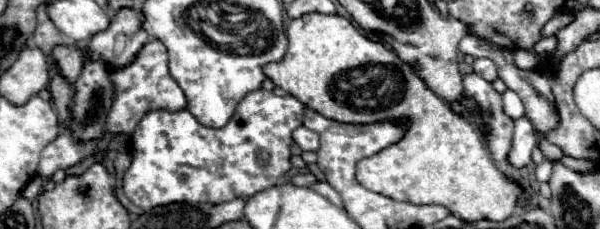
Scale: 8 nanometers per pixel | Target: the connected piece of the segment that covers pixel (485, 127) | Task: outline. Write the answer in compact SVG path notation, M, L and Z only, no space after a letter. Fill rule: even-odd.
M471 72L471 74L465 74L463 76L463 96L465 98L471 98L477 102L479 106L479 112L471 112L463 106L463 102L451 102L451 110L463 118L467 118L473 126L481 128L485 134L483 134L483 142L485 146L489 148L489 154L493 160L505 160L507 154L509 154L509 148L511 148L511 136L513 136L513 120L503 112L503 102L501 102L501 94L497 94L491 86L491 82L483 80L479 74Z

